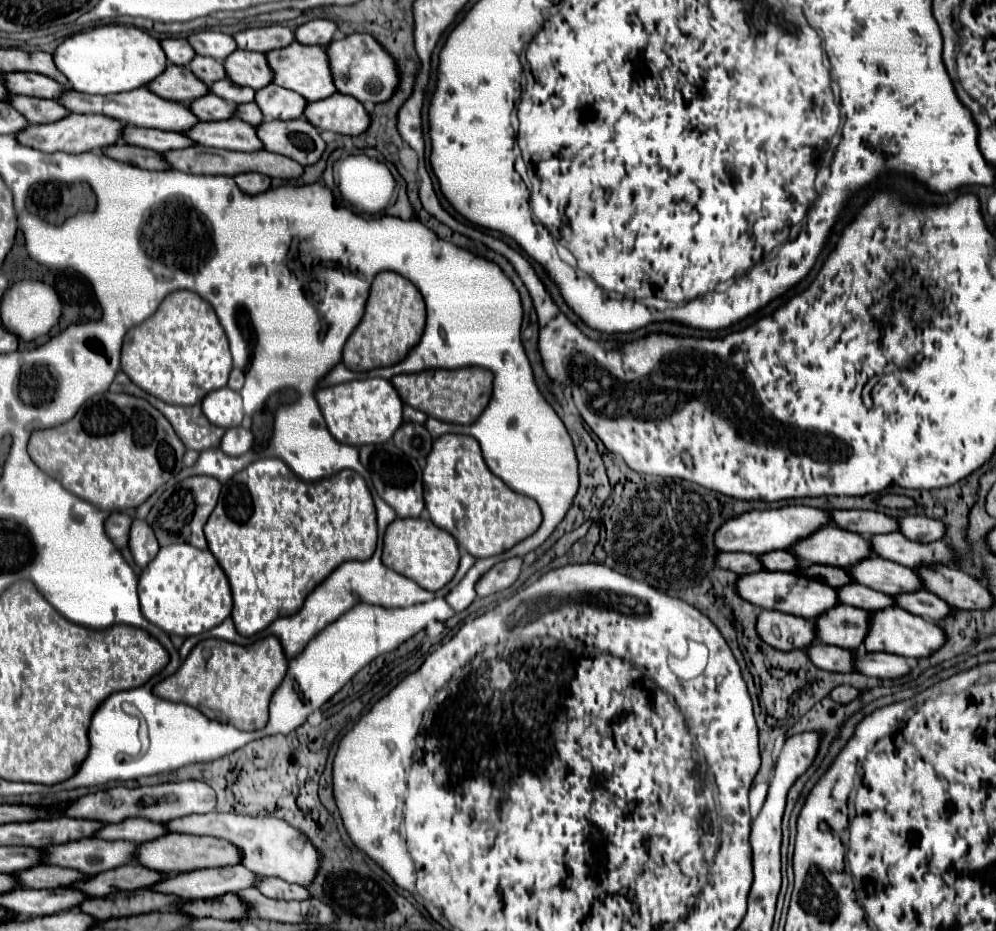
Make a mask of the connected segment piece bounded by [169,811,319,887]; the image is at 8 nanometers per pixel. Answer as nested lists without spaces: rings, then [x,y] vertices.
[[[207,813],[207,815],[193,815],[193,817],[181,817],[177,821],[169,821],[169,833],[191,833],[191,835],[213,835],[221,837],[225,841],[233,841],[241,853],[245,853],[245,865],[249,871],[257,875],[273,875],[281,877],[287,883],[297,885],[309,885],[317,873],[319,867],[319,853],[311,845],[311,841],[293,829],[289,823],[275,819],[275,817],[247,817],[247,815],[235,815],[235,813]]]

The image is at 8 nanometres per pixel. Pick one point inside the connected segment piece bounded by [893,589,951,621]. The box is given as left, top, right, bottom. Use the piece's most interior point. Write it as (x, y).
(921, 603)

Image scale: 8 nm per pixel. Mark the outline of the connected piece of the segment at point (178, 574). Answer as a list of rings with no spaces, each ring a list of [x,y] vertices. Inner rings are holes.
[[[191,545],[161,547],[139,575],[139,605],[143,617],[169,635],[199,635],[217,627],[231,613],[231,589],[223,569],[209,551]]]

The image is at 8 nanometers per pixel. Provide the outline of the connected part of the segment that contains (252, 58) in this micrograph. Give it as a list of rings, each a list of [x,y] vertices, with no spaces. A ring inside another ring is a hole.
[[[237,49],[233,55],[229,55],[225,61],[225,73],[227,77],[237,83],[237,85],[245,85],[251,89],[261,89],[265,85],[271,83],[273,73],[265,61],[263,53],[255,53],[255,51],[241,51]]]

